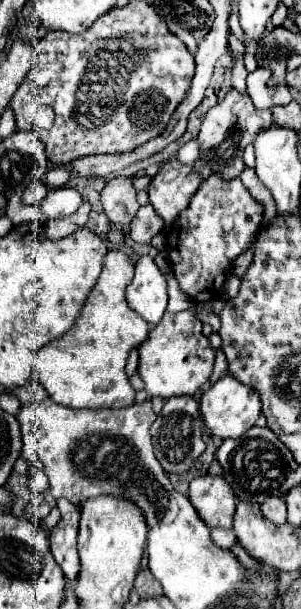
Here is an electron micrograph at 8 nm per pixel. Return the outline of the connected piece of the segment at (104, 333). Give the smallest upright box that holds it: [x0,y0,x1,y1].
[34,251,148,409]

